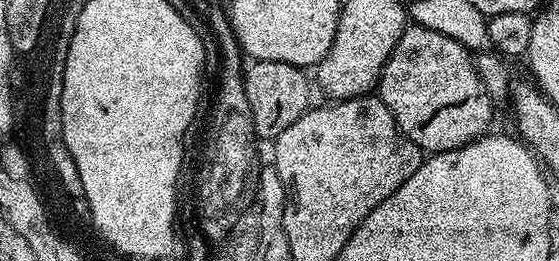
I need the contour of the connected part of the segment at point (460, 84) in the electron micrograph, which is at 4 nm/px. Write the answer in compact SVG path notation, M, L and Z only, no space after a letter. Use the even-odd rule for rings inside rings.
M408 25L383 66L377 97L393 112L393 120L397 120L397 128L401 128L403 135L428 155L461 148L475 138L482 138L490 127L487 125L491 122L493 100L487 95L485 84L481 84L472 51L457 44L457 40L449 40L449 36L441 36L441 32L433 32L433 28Z

